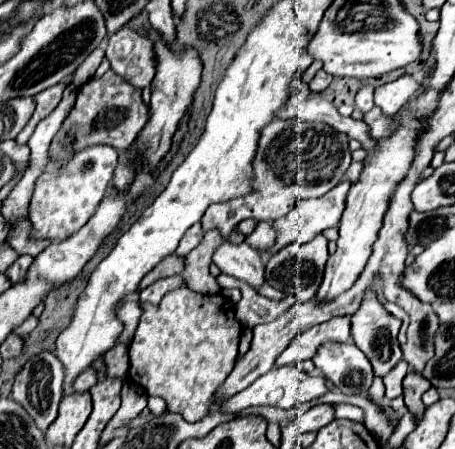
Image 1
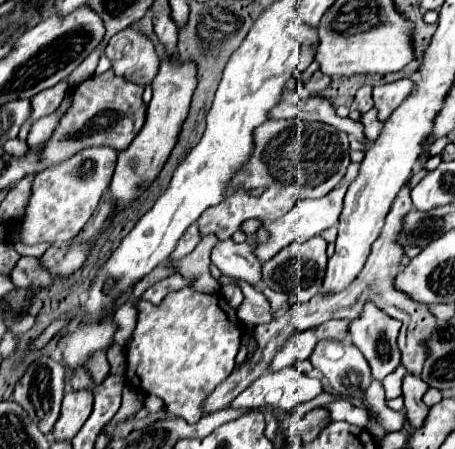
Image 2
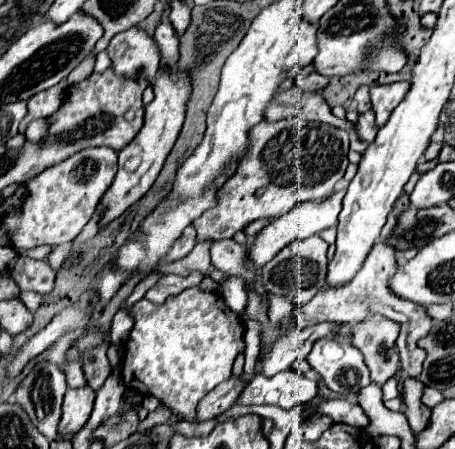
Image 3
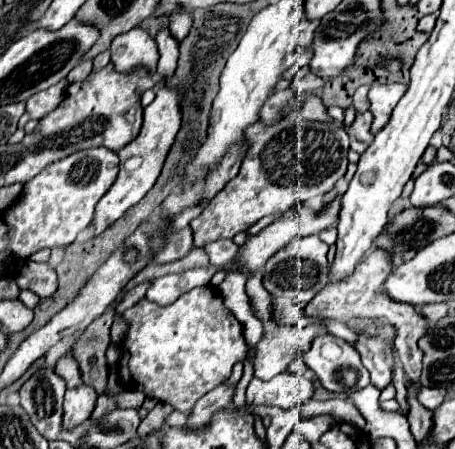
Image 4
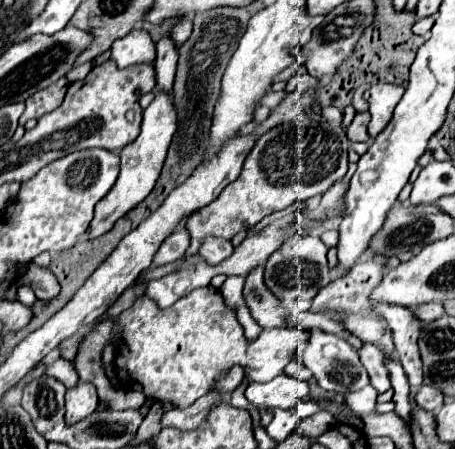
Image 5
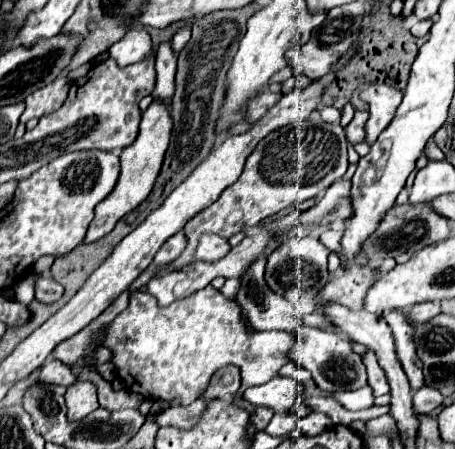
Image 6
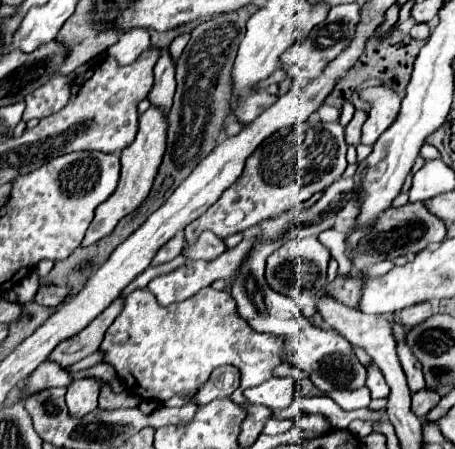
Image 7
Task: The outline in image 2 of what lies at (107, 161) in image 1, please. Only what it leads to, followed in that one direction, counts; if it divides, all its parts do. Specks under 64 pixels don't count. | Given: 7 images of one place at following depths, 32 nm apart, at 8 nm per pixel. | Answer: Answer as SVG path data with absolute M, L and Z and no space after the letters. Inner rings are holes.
M98 146L98 148L86 148L74 154L70 160L54 168L42 170L34 178L32 196L26 206L26 216L22 218L24 244L38 244L38 242L60 244L74 238L76 232L80 232L84 224L92 218L100 200L104 198L116 168L116 158L118 158L116 150L108 146Z

